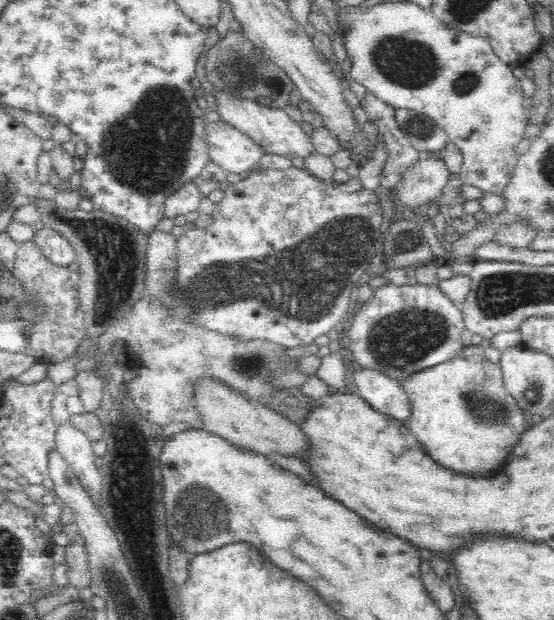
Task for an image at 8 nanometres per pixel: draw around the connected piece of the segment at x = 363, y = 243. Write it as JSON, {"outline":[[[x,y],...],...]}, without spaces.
{"outline":[[[292,164],[282,169],[262,168],[259,172],[252,172],[251,176],[235,184],[225,184],[223,190],[225,194],[219,202],[215,203],[215,209],[211,214],[214,221],[205,227],[187,226],[185,234],[176,238],[173,282],[156,296],[156,302],[167,311],[167,316],[182,320],[188,325],[198,326],[199,329],[207,332],[235,338],[239,342],[265,341],[282,346],[285,350],[307,348],[316,338],[325,336],[329,330],[335,327],[344,328],[343,324],[347,324],[355,302],[354,293],[359,286],[357,282],[359,282],[360,273],[369,267],[371,259],[381,249],[383,210],[378,195],[372,190],[365,189],[357,177],[351,178],[345,184],[338,184],[333,180],[320,180],[307,168],[297,168]]]}

